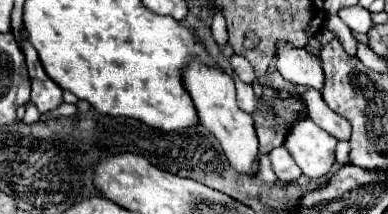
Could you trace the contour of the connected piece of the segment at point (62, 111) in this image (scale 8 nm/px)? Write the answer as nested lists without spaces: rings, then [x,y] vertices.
[[[62,103],[56,110],[48,112],[46,114],[41,114],[39,120],[47,120],[47,118],[58,118],[59,116],[75,116],[78,113],[78,107],[75,104]]]

